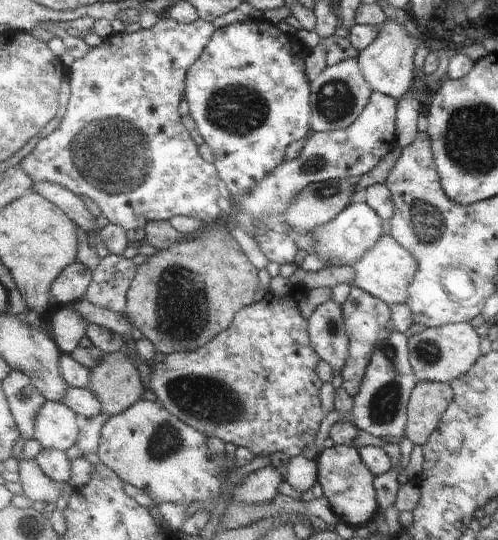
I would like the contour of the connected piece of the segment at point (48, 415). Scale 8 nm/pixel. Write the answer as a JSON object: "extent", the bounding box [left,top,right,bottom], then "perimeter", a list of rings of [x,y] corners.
{"extent":[35,402,81,449],"perimeter":[[[47,402],[39,411],[35,438],[45,448],[70,449],[81,436],[81,415],[62,402]]]}

